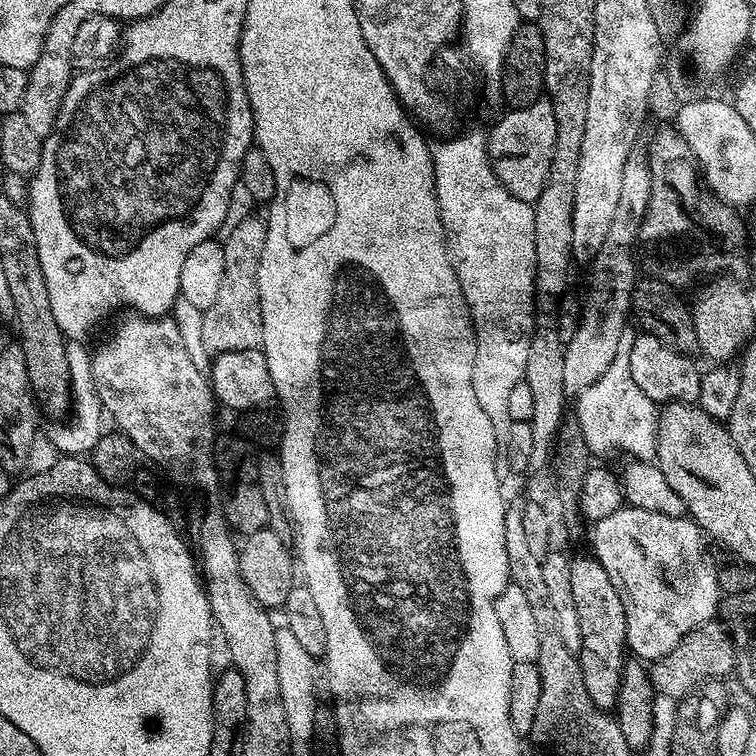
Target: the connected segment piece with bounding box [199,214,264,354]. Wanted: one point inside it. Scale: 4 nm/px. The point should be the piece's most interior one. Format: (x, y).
(229, 325)

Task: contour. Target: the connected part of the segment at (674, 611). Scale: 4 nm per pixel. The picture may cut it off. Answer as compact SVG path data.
M623 506L615 510L614 514L609 514L606 518L595 521L590 528L590 536L592 532L592 548L596 561L598 561L606 570L606 574L610 574L610 582L614 582L614 590L618 590L618 598L622 598L622 606L626 612L626 638L628 639L628 648L633 657L639 658L644 662L655 662L661 660L666 654L670 654L670 650L674 650L674 646L678 646L678 642L686 634L690 634L690 630L694 630L698 626L705 624L707 620L713 619L717 615L718 609L721 607L722 593L718 586L718 578L713 561L708 560L708 556L704 553L705 533L700 531L695 520L687 515L678 517L670 517L664 513L654 513L650 510L640 509L631 506Z

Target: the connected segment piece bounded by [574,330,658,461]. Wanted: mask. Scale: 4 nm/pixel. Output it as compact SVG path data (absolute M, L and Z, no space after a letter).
M625 330L622 338L618 338L618 352L614 354L614 362L586 390L575 397L574 415L582 426L582 434L593 454L612 452L617 448L625 452L632 460L651 461L656 454L656 431L658 430L658 405L642 390L630 374L630 346L633 333Z

